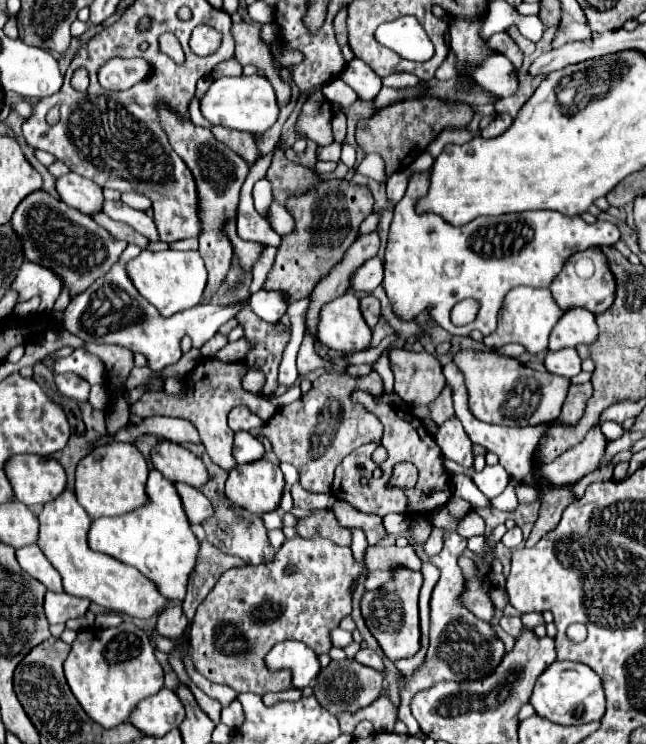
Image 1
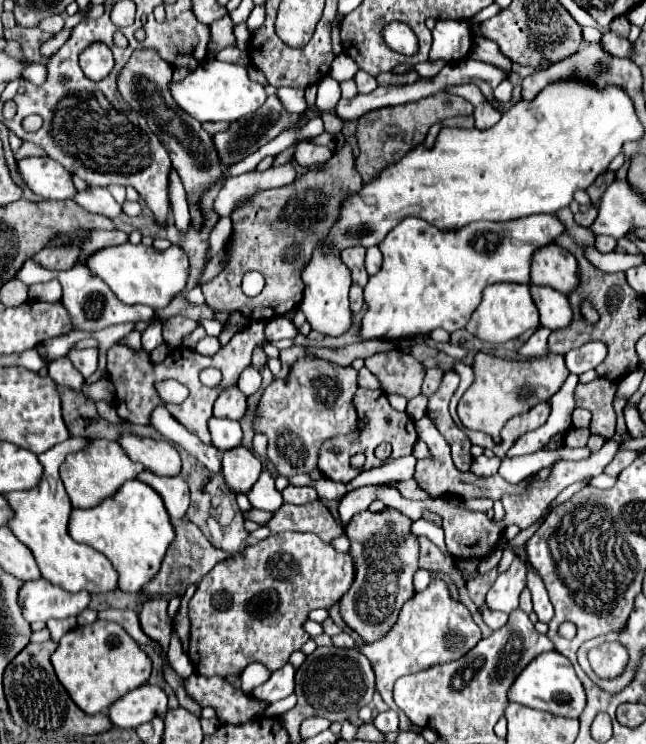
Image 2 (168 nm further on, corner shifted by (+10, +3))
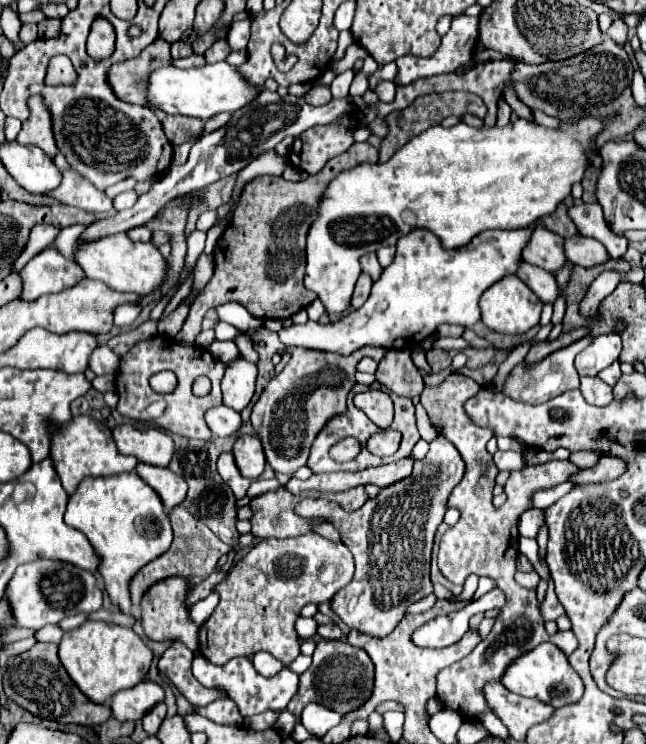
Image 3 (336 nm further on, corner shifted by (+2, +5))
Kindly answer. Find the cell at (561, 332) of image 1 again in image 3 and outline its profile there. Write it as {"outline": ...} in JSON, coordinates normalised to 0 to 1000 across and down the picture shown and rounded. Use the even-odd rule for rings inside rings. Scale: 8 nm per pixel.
{"outline":[[[807,351],[797,370],[800,370],[825,394],[831,394],[831,399],[834,399],[837,405],[850,405],[850,407],[859,405],[859,399],[862,399],[862,380],[859,380],[856,367],[837,362],[837,359],[819,356],[816,351]]]}

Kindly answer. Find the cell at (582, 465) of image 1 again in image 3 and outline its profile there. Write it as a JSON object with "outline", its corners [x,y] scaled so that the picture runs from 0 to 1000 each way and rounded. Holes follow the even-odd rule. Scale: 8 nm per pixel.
{"outline":[[[676,587],[667,593],[664,609],[642,622],[639,636],[633,641],[627,641],[627,644],[621,644],[602,655],[593,655],[584,668],[568,671],[562,676],[562,681],[553,687],[540,690],[540,687],[528,684],[519,673],[509,673],[509,671],[466,671],[457,679],[457,690],[466,695],[497,695],[497,698],[509,700],[525,714],[528,730],[550,746],[550,776],[546,776],[546,781],[537,789],[531,789],[528,794],[522,794],[509,808],[512,821],[531,837],[537,837],[540,843],[550,843],[562,851],[580,853],[580,856],[602,853],[611,845],[611,840],[624,832],[627,819],[636,810],[655,805],[655,800],[670,794],[670,786],[664,778],[664,754],[667,754],[670,722],[673,722],[680,703],[689,695],[692,671],[695,671],[701,655],[717,641],[717,630],[720,630],[720,622],[714,620],[714,612],[701,601],[701,595],[695,595],[689,587]]]}

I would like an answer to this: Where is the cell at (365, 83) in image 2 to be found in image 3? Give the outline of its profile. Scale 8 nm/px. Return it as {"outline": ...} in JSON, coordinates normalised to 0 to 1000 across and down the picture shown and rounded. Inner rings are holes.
{"outline":[[[593,109],[593,112],[587,112],[584,120],[580,120],[584,130],[587,130],[593,138],[605,138],[605,136],[611,133],[611,122],[615,122],[615,117],[611,117],[608,109]]]}

